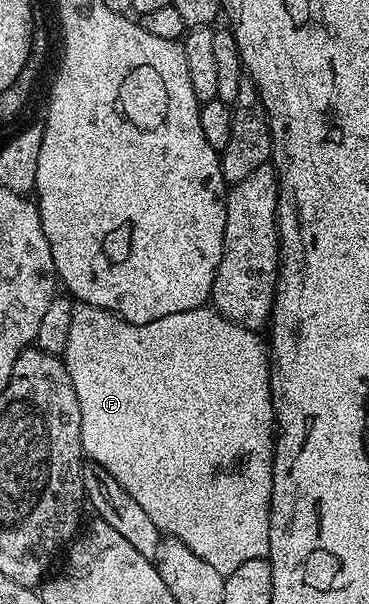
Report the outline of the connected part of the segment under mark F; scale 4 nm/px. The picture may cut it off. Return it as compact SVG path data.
M74 304L71 315L71 332L67 335L67 347L63 360L71 375L75 395L79 399L81 416L81 448L90 462L103 467L117 482L151 515L151 523L162 534L178 537L199 559L211 563L215 571L229 574L251 559L269 556L269 504L271 503L271 483L273 482L273 447L275 444L275 418L273 416L273 396L269 386L269 350L261 341L260 332L244 329L229 321L212 307L202 307L191 311L179 311L179 315L163 315L155 323L132 325L117 314L94 305Z

